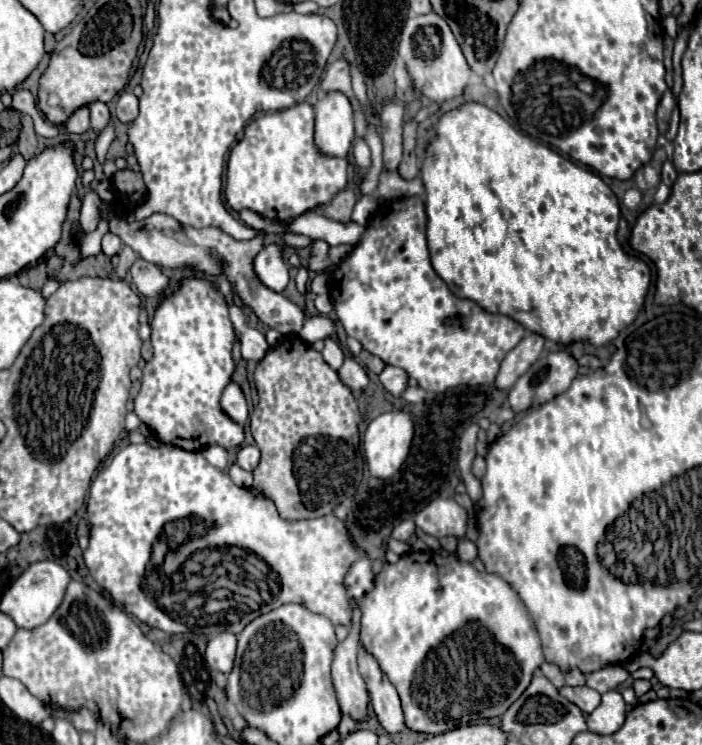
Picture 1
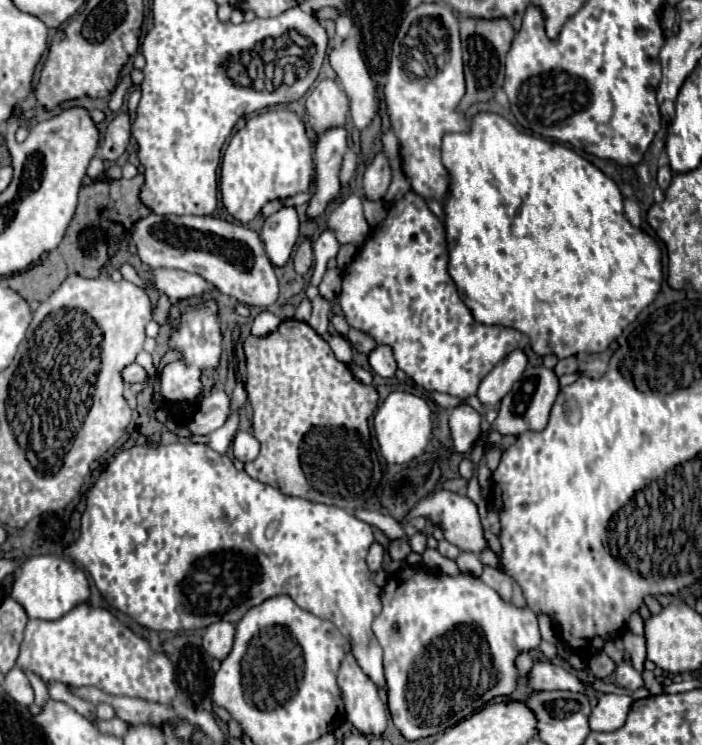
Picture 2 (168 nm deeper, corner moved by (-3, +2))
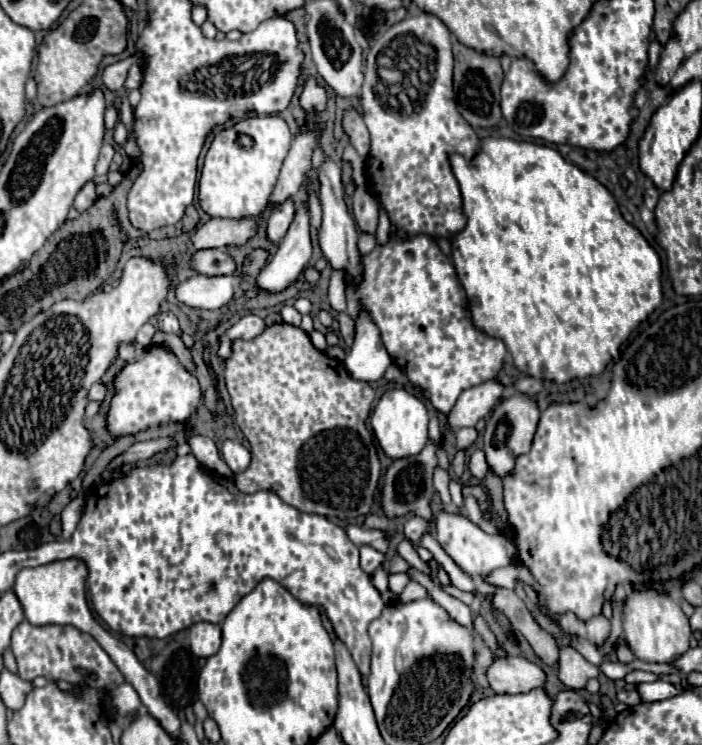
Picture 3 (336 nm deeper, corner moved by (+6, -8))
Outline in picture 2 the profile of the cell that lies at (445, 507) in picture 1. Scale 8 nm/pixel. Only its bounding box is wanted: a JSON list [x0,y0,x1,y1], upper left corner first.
[409,490,487,554]

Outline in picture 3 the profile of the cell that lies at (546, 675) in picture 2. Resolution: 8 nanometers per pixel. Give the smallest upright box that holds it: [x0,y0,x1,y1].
[486,656,546,694]

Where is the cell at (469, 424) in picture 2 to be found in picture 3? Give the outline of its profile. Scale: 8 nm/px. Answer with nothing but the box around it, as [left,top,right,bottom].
[346,230,506,414]

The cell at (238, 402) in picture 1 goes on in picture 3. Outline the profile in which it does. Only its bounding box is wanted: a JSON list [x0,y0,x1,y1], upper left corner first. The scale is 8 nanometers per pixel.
[108,438,176,470]

